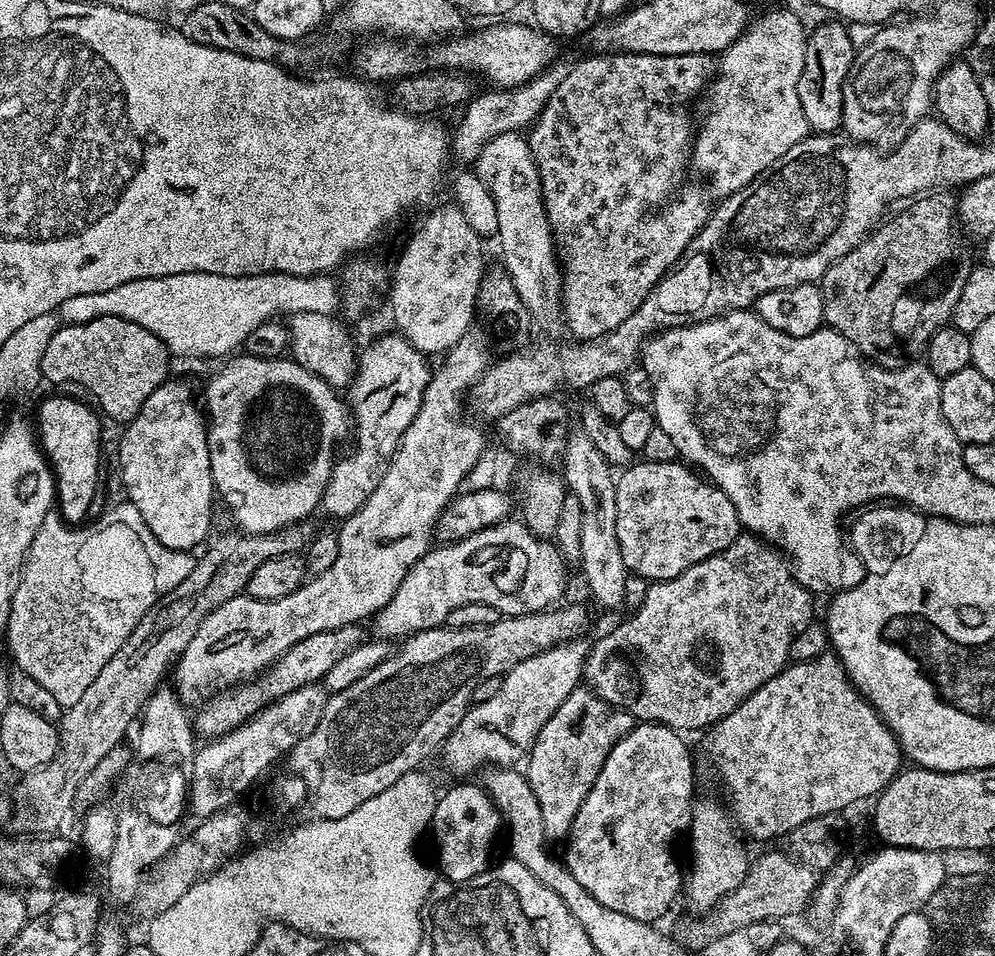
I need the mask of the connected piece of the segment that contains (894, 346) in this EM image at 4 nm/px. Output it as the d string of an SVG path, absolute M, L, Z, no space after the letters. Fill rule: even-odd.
M948 190L921 195L893 220L885 219L857 248L850 250L850 254L834 262L820 284L825 325L842 334L861 357L881 368L904 368L927 353L930 338L951 321L954 306L958 306L958 297L962 295L962 286L966 286L966 278L970 278L974 261L971 250L964 245L965 237L956 236L957 197L952 195Z

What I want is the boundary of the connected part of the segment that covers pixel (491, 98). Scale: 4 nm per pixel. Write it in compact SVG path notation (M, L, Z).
M556 62L551 65L540 76L536 76L528 84L523 84L517 88L499 88L497 90L487 90L481 94L473 95L467 104L463 105L462 113L464 117L460 120L460 125L454 132L454 140L462 146L462 152L468 162L475 161L476 156L494 138L507 132L520 132L527 129L535 121L540 112L546 106L550 94L558 90L562 78L566 78L569 70L567 63Z

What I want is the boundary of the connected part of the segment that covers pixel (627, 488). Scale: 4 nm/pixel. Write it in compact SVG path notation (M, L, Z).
M633 463L619 473L616 488L617 536L621 556L629 573L644 576L649 582L673 580L690 566L726 550L741 535L742 525L730 498L726 498L724 491L693 471L687 463Z

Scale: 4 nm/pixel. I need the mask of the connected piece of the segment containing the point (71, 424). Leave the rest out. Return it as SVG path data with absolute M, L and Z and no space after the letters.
M52 396L40 404L38 440L54 473L59 515L68 522L83 521L80 519L96 500L96 483L100 480L100 424L96 421L97 413L93 412L82 401L68 396Z

